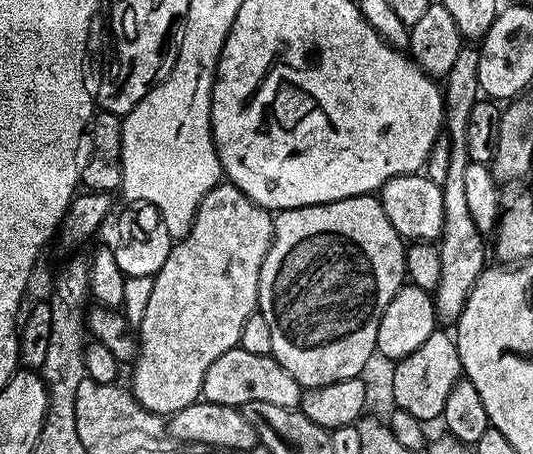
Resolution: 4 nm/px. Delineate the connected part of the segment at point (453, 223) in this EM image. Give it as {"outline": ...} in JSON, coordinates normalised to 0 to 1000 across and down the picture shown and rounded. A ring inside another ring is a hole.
{"outline":[[[871,99],[850,132],[850,152],[831,178],[833,203],[833,286],[844,304],[842,363],[839,390],[829,407],[835,469],[831,471],[829,513],[820,542],[827,557],[827,601],[822,604],[822,628],[812,643],[818,692],[842,711],[856,709],[869,687],[872,663],[884,643],[895,610],[914,584],[910,573],[910,522],[895,504],[891,487],[876,458],[872,432],[872,372],[882,359],[874,286],[880,249],[901,211],[899,196],[899,115],[891,99]]]}

